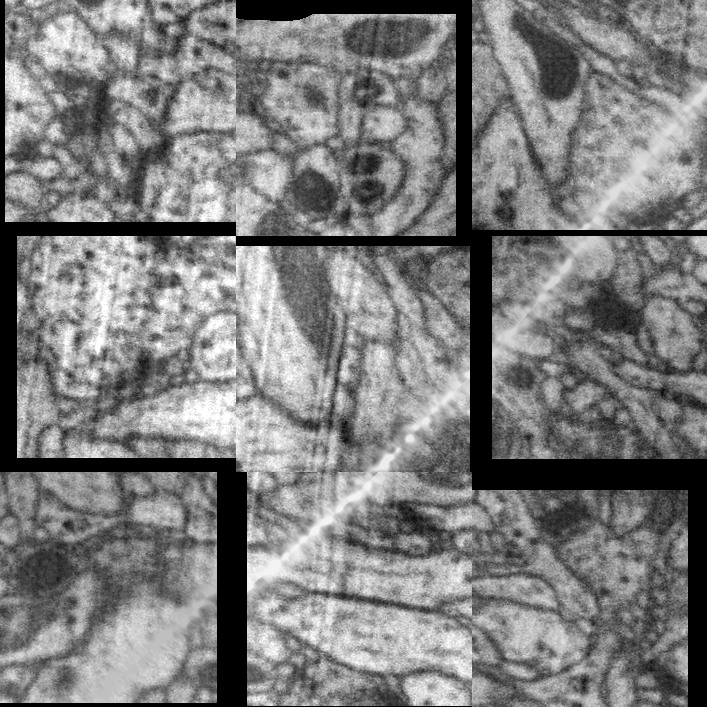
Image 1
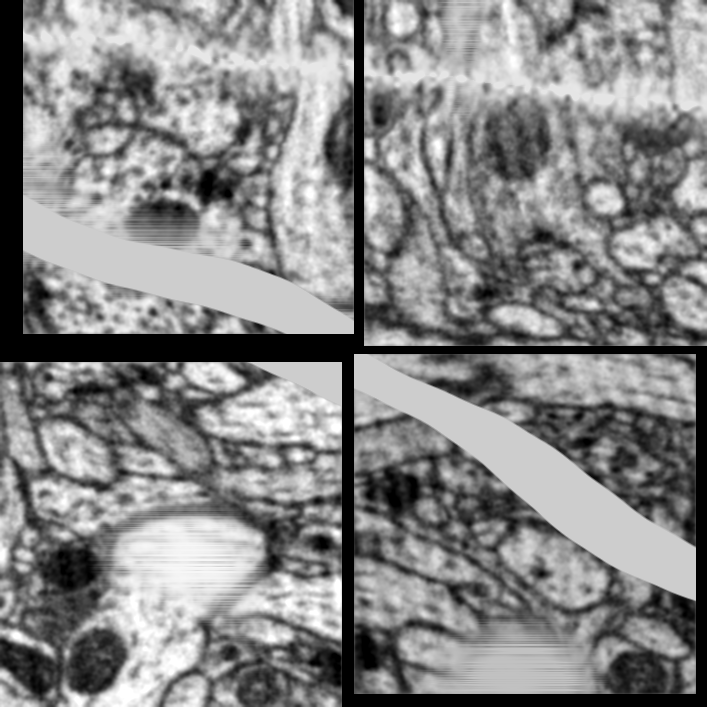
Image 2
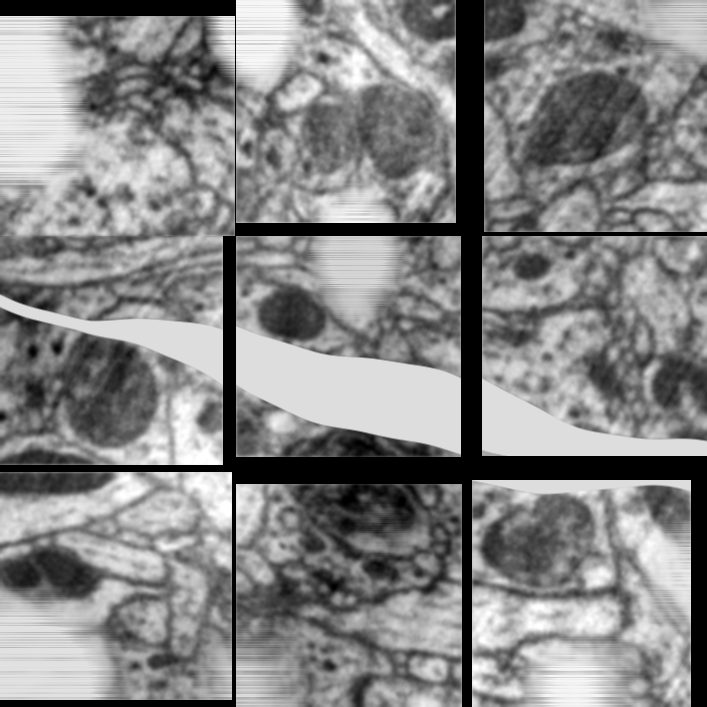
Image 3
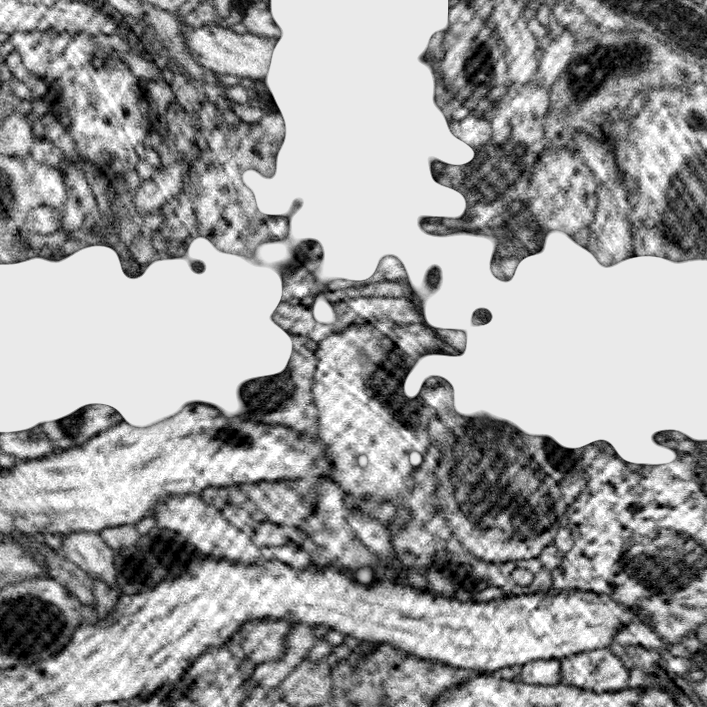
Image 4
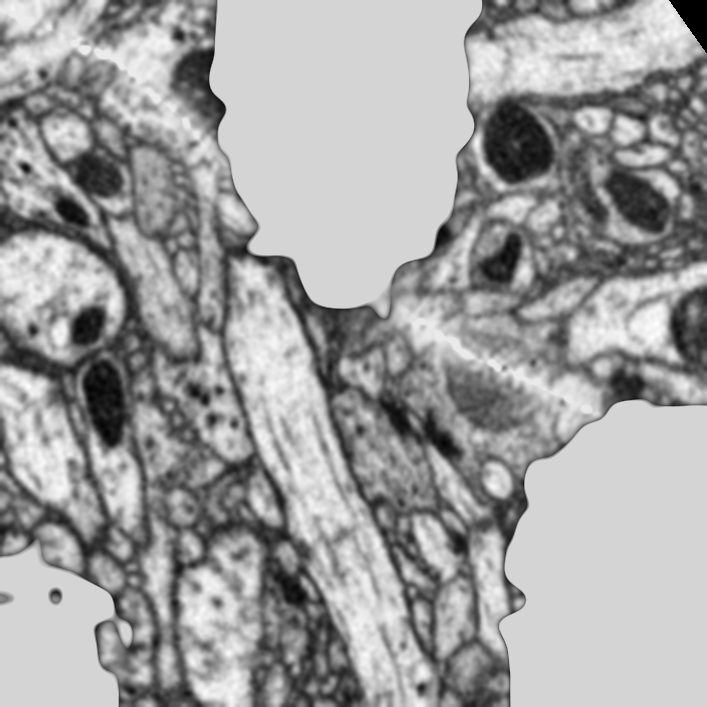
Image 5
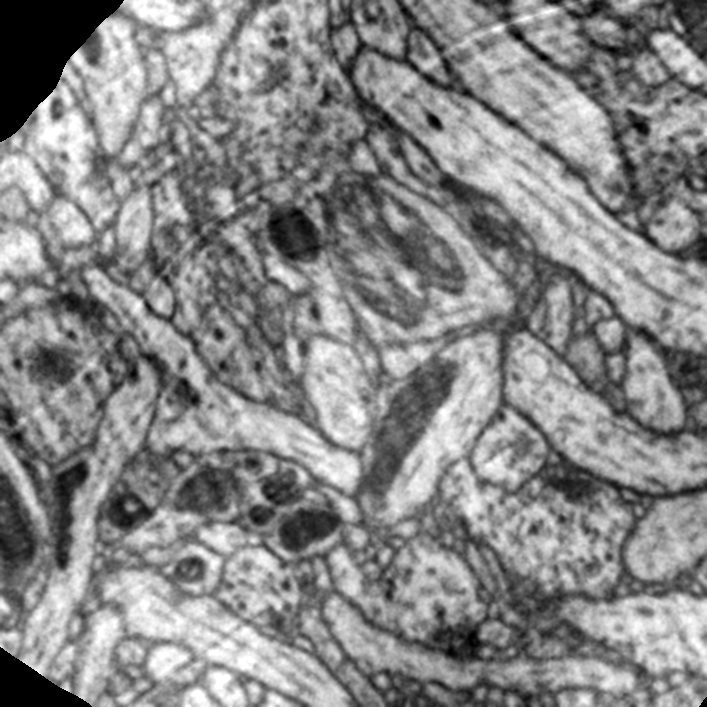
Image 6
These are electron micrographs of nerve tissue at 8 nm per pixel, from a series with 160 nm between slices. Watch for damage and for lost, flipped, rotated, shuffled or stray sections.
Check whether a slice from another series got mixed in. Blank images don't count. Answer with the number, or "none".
none

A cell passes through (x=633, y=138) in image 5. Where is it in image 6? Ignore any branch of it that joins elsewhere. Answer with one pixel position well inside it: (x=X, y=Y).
(x=199, y=706)

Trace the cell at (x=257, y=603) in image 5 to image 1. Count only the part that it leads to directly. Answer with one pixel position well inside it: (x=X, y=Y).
(x=541, y=638)

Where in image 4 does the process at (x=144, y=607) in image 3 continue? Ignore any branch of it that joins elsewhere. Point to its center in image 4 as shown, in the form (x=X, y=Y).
(x=263, y=642)

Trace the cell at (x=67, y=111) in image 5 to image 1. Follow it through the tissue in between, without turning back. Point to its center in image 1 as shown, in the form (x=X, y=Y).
(x=83, y=484)

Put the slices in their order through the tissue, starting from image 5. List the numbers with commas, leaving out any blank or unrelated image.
5, 2, 1, 6, 4, 3

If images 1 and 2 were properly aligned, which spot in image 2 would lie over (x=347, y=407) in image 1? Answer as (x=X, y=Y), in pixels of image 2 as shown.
(x=394, y=335)

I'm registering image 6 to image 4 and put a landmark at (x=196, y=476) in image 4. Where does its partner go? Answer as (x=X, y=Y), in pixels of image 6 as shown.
(x=614, y=407)

